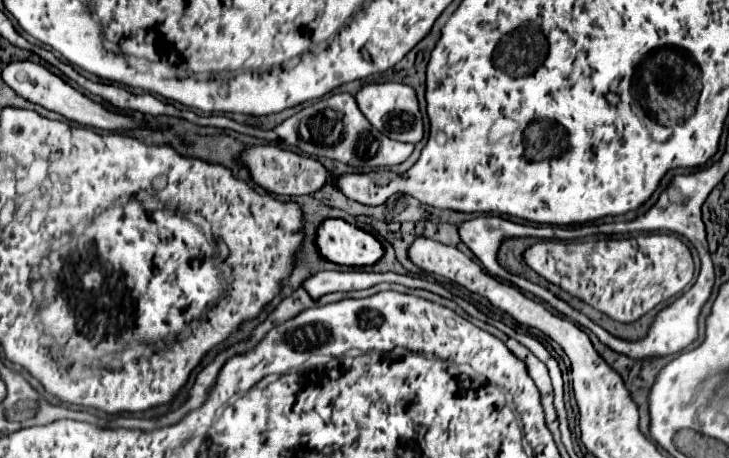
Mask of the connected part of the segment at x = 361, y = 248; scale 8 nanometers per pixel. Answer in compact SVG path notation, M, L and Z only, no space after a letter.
M326 219L320 223L316 247L326 261L346 267L368 267L384 255L378 239L342 219Z

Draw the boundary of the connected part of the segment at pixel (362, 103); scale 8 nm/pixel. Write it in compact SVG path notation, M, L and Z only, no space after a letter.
M392 81L364 85L356 95L356 103L358 103L360 111L364 113L364 117L372 123L372 127L378 129L380 133L388 135L390 139L396 139L396 141L402 141L402 143L422 141L424 121L422 121L422 115L420 115L416 91L410 85L392 83Z

